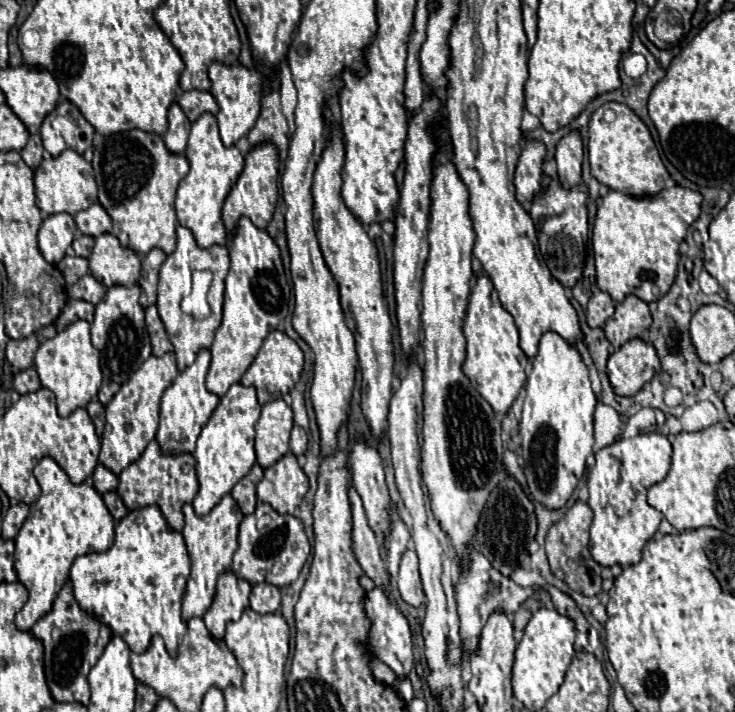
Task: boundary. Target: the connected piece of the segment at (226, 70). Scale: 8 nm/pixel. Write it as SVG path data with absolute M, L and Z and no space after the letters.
M210 64L208 76L212 82L210 94L216 98L216 102L220 106L216 120L220 126L222 142L228 148L236 146L236 142L252 130L252 126L260 114L260 100L262 100L262 92L264 92L262 76L256 70L250 70L244 66L224 66L224 64Z

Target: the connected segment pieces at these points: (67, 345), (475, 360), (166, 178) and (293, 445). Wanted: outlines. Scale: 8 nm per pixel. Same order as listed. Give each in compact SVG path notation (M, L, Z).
M78 320L64 332L58 332L54 338L42 342L34 356L34 368L40 376L42 388L54 392L60 416L68 416L76 408L84 408L98 394L102 384L100 352L96 352L90 342L90 324L86 320Z
M480 276L470 294L470 304L464 318L466 362L464 374L472 388L494 408L496 414L506 414L526 384L528 358L518 346L518 328L508 310L504 310L488 276Z
M130 130L112 136L94 136L92 160L98 202L114 222L112 234L124 248L132 248L138 256L146 256L152 248L172 254L176 248L176 212L174 198L180 180L188 174L188 160L182 154L172 154L162 138L142 130Z
M294 426L292 428L292 434L290 434L290 452L294 456L300 456L300 454L306 452L306 444L308 444L306 432L300 426Z

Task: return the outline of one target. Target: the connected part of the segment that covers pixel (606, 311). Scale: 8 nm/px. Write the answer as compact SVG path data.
M594 292L586 308L586 322L590 328L600 328L612 316L614 302L606 292Z

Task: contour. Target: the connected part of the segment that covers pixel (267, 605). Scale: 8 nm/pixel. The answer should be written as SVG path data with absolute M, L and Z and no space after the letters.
M258 584L250 594L250 608L258 614L270 614L280 608L280 590L272 584Z

